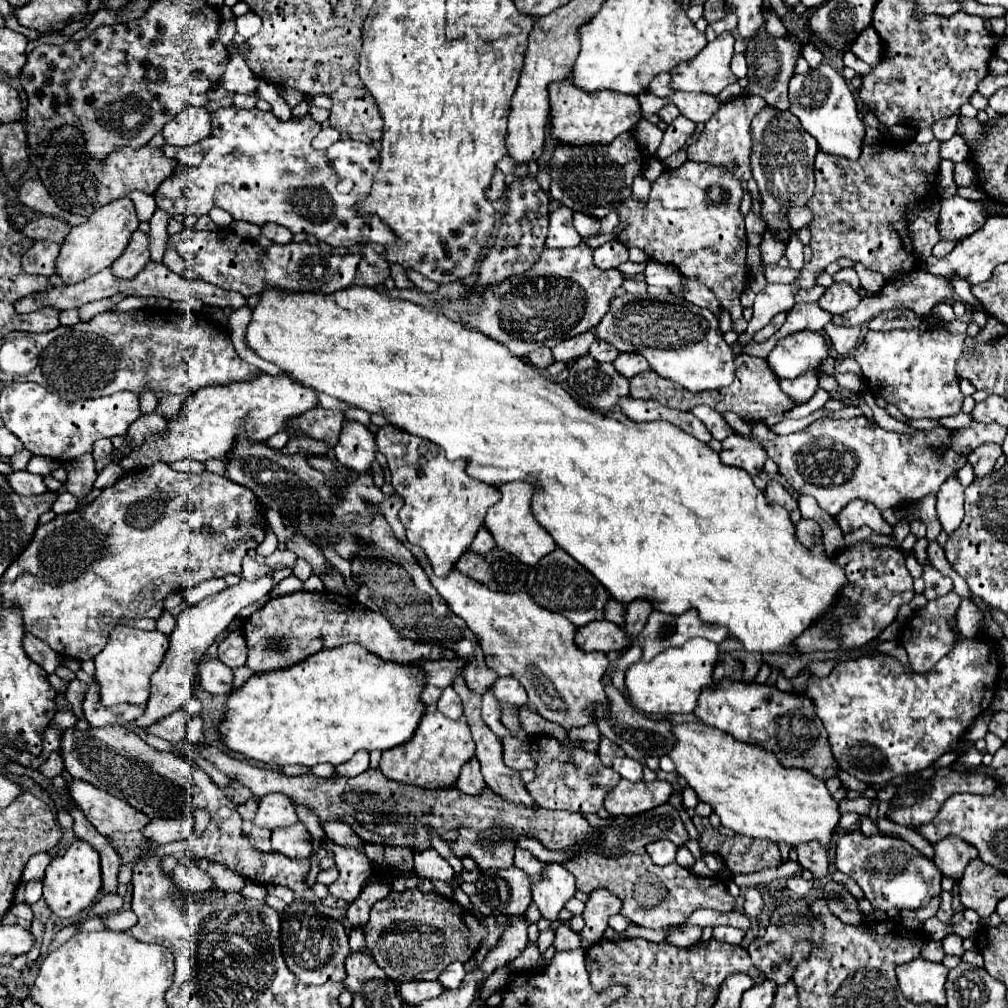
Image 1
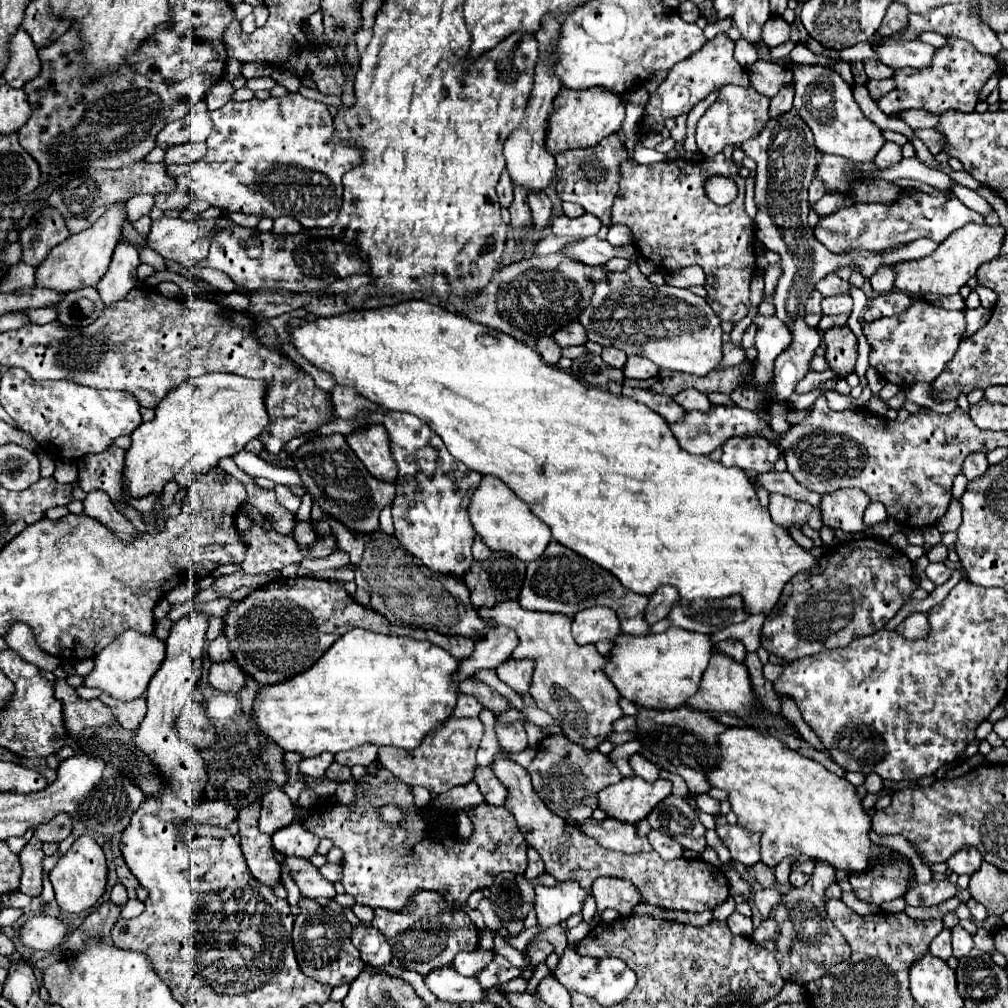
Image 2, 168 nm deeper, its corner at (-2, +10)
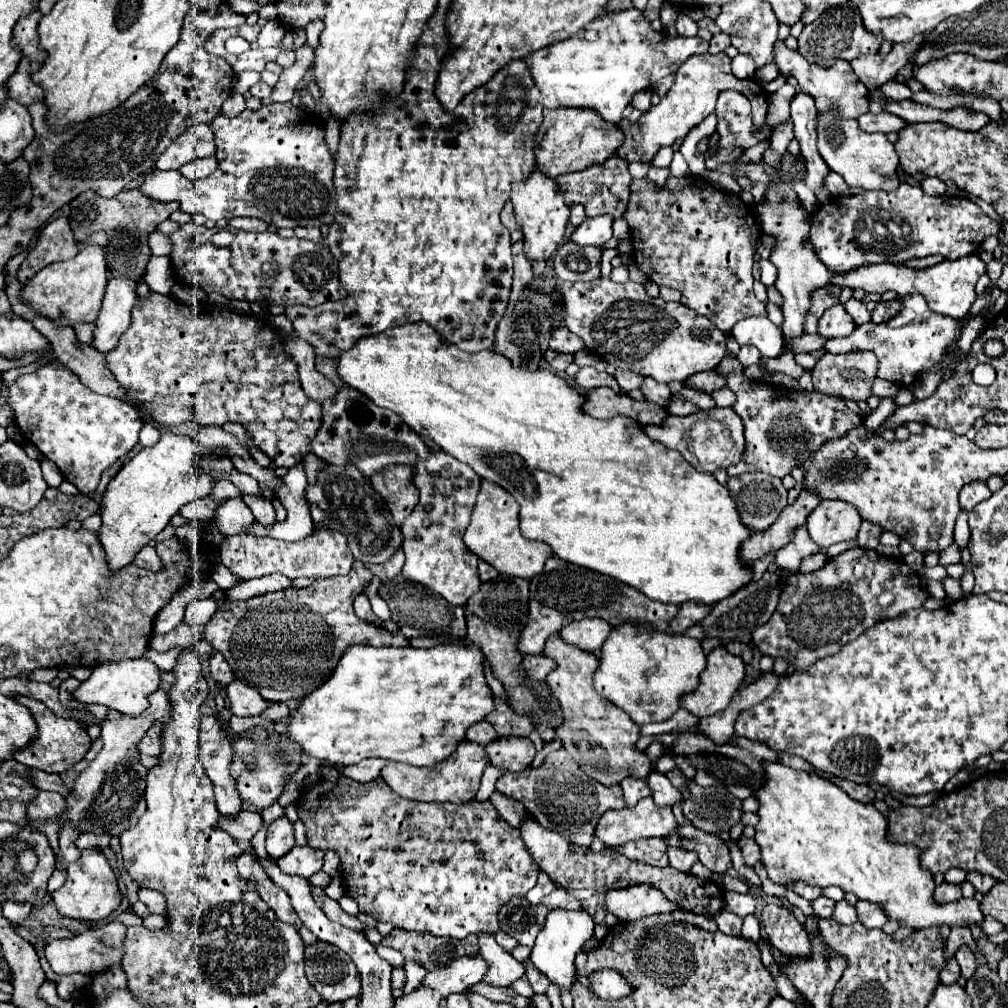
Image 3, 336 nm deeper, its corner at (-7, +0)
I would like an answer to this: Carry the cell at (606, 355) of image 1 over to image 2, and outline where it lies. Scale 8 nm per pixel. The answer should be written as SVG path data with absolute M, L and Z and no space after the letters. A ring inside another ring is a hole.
M604 348L602 350L602 360L614 368L622 368L626 362L626 352L618 350L618 348Z

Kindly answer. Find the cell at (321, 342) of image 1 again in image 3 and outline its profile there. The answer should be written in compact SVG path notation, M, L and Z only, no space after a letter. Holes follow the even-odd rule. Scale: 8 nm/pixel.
M419 322L419 324L403 324L397 328L389 328L383 334L361 338L355 348L351 348L339 358L337 374L343 382L357 388L365 396L369 396L377 406L399 414L411 430L415 430L423 438L429 436L429 440L435 442L443 452L451 454L459 462L469 464L481 478L491 480L499 484L501 488L505 488L521 506L521 514L519 514L521 534L527 540L539 540L539 542L549 544L557 558L583 566L583 568L591 568L593 572L617 578L641 590L647 598L659 600L663 604L683 604L687 600L695 600L701 604L717 604L719 600L727 598L729 594L737 592L741 586L751 582L751 568L745 566L739 558L739 546L745 538L749 538L751 532L747 526L741 524L741 518L735 510L735 502L729 496L729 490L723 484L719 484L713 474L697 472L681 454L677 454L677 450L669 450L665 444L655 442L647 434L643 434L639 422L633 422L621 416L615 416L611 420L597 420L585 414L581 408L585 402L585 396L573 386L569 386L563 378L551 374L549 370L529 372L529 370L513 368L505 356L495 354L493 350L483 350L477 354L463 352L457 346L445 344L441 338L437 338L437 334L431 330L429 324Z

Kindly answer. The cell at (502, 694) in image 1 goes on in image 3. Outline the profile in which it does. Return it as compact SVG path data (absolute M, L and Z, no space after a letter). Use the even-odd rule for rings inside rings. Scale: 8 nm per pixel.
M529 654L523 658L523 668L527 670L527 674L535 680L545 680L549 672L553 672L557 666L551 658L547 658L545 654Z

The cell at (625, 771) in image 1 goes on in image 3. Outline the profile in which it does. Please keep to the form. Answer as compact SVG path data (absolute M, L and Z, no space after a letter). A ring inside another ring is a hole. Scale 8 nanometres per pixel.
M653 770L653 772L649 774L647 784L649 784L649 788L651 788L653 802L655 802L657 806L661 806L661 808L663 808L663 806L673 806L673 804L681 802L681 798L683 798L683 794L669 782L669 778L663 776L663 774L659 774L657 770Z

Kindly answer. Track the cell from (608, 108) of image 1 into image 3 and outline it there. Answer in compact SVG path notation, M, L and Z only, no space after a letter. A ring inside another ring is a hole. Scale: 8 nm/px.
M545 110L543 124L535 136L535 156L537 156L537 170L543 172L547 178L557 178L561 174L585 170L593 164L601 164L613 156L617 146L621 146L623 134L615 124L607 124L591 110Z

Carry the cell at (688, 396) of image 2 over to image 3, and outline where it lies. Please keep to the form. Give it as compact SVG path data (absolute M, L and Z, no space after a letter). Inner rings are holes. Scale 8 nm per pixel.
M675 398L675 400L671 400L671 404L669 404L667 410L673 416L687 416L687 414L695 414L699 410L699 406L693 404L693 402L685 402L681 398Z

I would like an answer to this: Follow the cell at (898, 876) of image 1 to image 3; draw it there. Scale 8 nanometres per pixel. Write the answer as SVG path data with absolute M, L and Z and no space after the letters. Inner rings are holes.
M857 902L855 910L859 916L859 922L869 930L871 928L883 928L883 924L887 922L887 916L881 910L881 906L875 906L871 902Z

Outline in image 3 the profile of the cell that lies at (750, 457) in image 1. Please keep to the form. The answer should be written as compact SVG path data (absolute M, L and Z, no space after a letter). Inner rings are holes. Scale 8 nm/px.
M725 356L715 370L721 372L721 376L727 380L725 388L729 388L737 398L731 408L741 416L747 440L739 464L727 468L729 476L761 470L783 478L791 472L791 468L803 466L805 458L811 458L825 442L843 438L845 434L849 434L849 430L863 424L863 420L853 414L841 398L825 396L817 390L801 392L777 384L771 386L763 380L749 380L743 374L739 360L733 356Z

